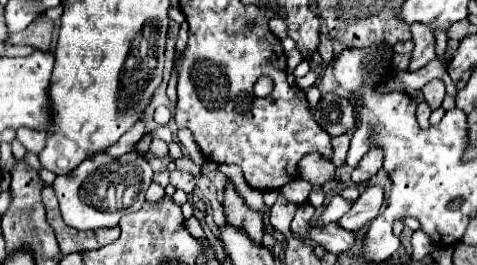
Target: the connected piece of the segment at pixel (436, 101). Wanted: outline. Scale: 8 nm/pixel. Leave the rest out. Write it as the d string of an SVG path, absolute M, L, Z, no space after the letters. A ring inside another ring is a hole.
M433 79L423 87L423 97L425 101L431 105L431 109L441 107L443 99L445 99L445 83L441 79Z

